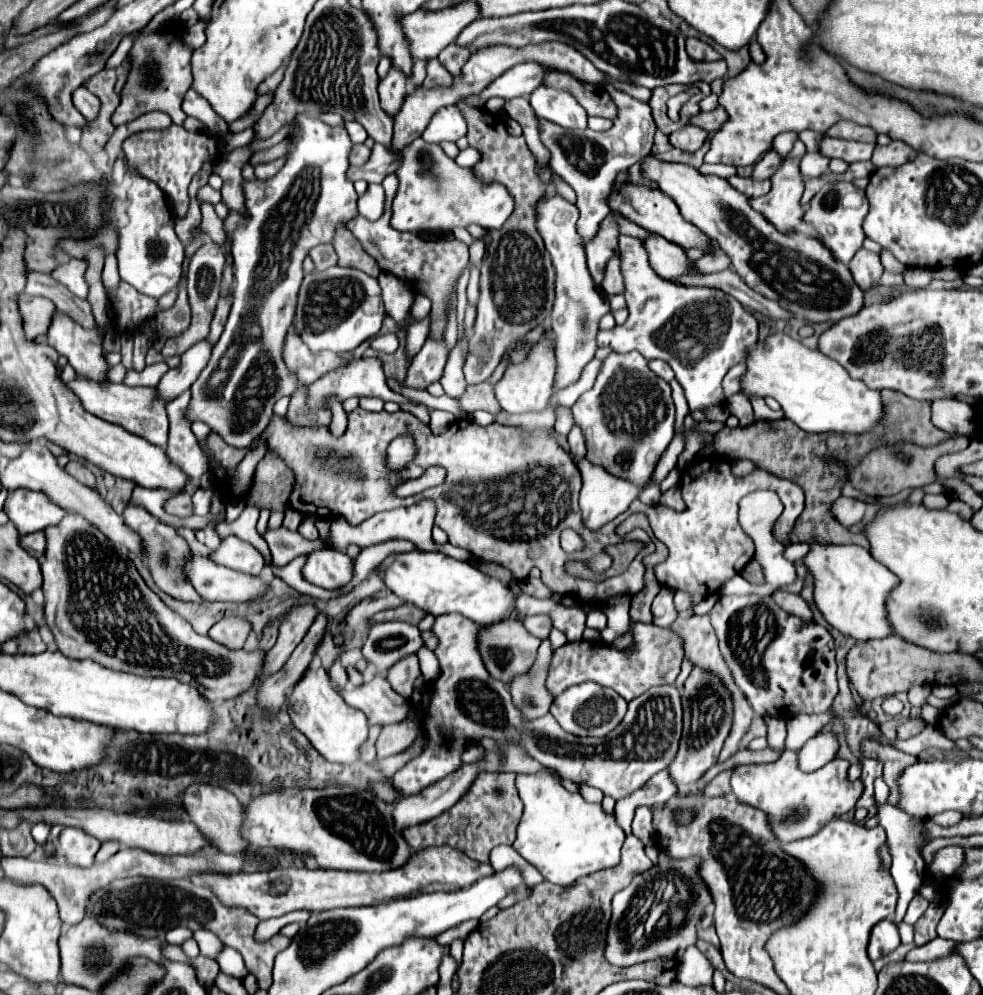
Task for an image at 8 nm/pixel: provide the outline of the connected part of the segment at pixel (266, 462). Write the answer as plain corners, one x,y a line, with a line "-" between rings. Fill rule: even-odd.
266,453
266,457
256,467
254,487
246,501
254,501
256,507
268,507
272,511
284,511
293,490
294,475
286,464
276,457
276,453

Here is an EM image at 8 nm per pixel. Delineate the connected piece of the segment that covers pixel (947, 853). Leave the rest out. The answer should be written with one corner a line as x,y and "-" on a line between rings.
944,847
940,851
936,851
934,861
928,865
928,871
938,871
944,877
956,875
956,871
962,867
964,863
964,849
962,847

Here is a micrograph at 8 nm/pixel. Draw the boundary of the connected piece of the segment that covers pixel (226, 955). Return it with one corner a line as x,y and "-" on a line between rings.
224,945
224,947
222,947
222,951
218,953
216,961
218,961
218,965
220,965
220,971
222,971
222,973
228,973
228,975
238,977
238,979
242,979
242,977
246,977
246,975
248,975
248,971
244,969
242,955
240,955
236,949
228,947
228,945

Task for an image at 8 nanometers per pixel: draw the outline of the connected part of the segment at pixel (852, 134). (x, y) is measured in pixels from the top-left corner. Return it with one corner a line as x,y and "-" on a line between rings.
840,121
840,123
832,125
832,127
826,131
826,135
834,138
856,139
856,141
876,143
876,133
874,133
874,129
856,125
856,123
852,123
852,121

